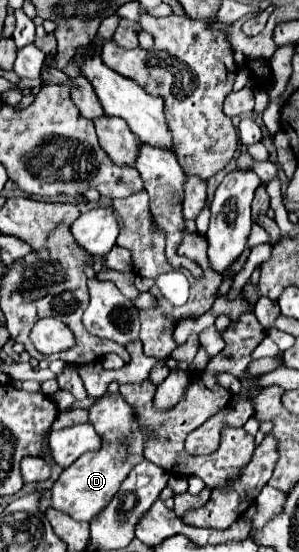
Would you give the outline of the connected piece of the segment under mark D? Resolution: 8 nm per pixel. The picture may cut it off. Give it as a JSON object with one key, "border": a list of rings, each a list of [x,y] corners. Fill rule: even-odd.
{"border":[[[105,393],[95,399],[89,407],[89,423],[103,439],[101,449],[81,455],[71,467],[63,469],[53,487],[53,507],[67,513],[75,521],[91,521],[91,517],[95,517],[103,505],[111,501],[129,471],[145,459],[143,445],[153,437],[151,433],[143,433],[135,407],[129,405],[119,393]]]}

